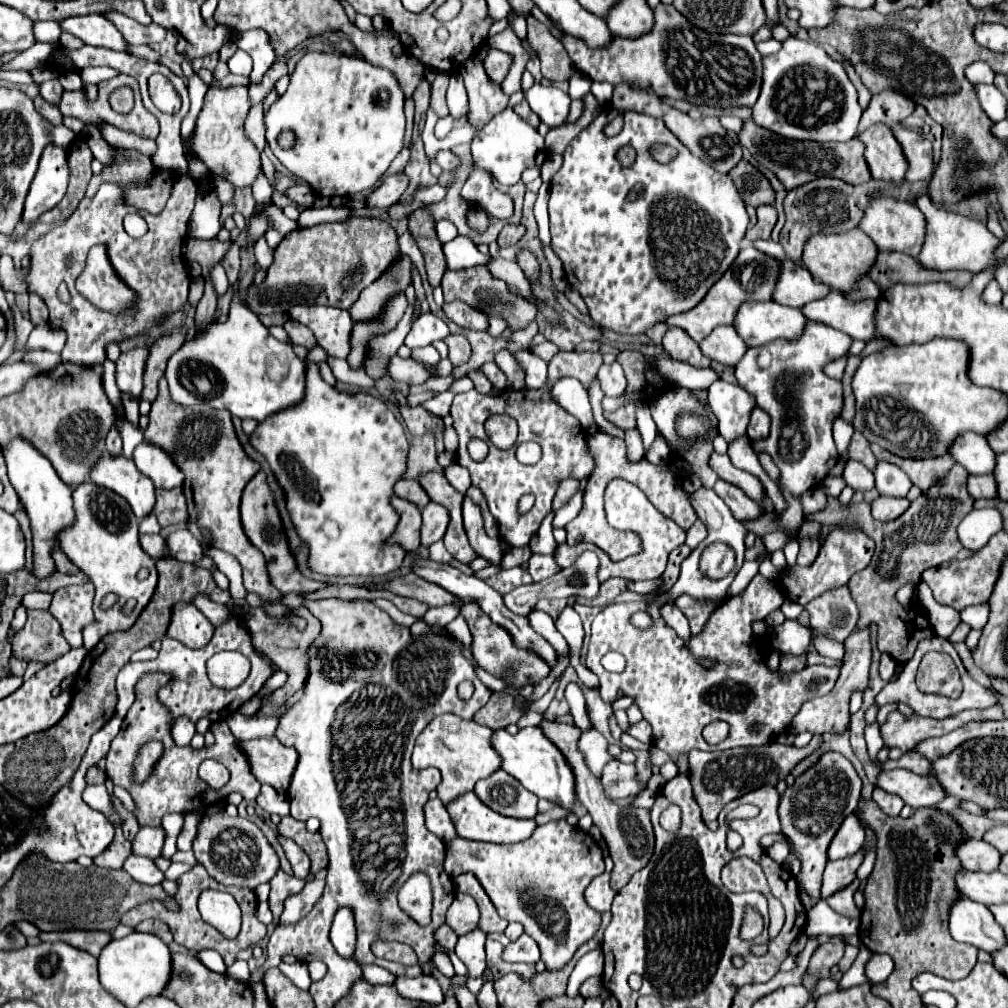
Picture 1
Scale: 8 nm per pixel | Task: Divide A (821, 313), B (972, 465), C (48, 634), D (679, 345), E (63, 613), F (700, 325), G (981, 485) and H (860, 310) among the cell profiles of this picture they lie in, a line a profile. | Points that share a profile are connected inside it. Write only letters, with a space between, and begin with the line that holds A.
A H
B
C
D
E
F
G

